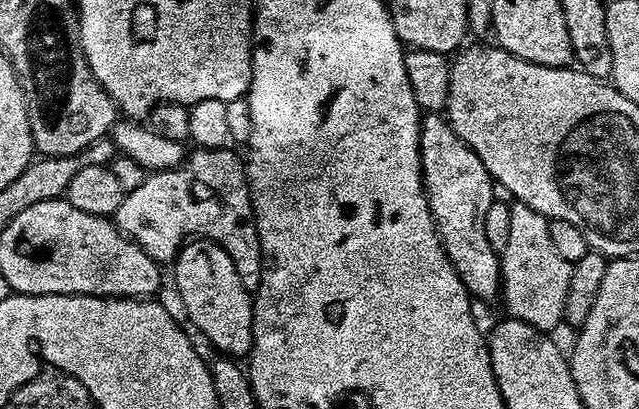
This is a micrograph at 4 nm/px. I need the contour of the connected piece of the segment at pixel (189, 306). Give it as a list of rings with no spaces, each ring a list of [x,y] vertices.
[[[190,239],[179,249],[172,268],[178,297],[191,323],[219,349],[219,354],[245,358],[254,345],[254,298],[244,287],[228,251],[214,241]]]

